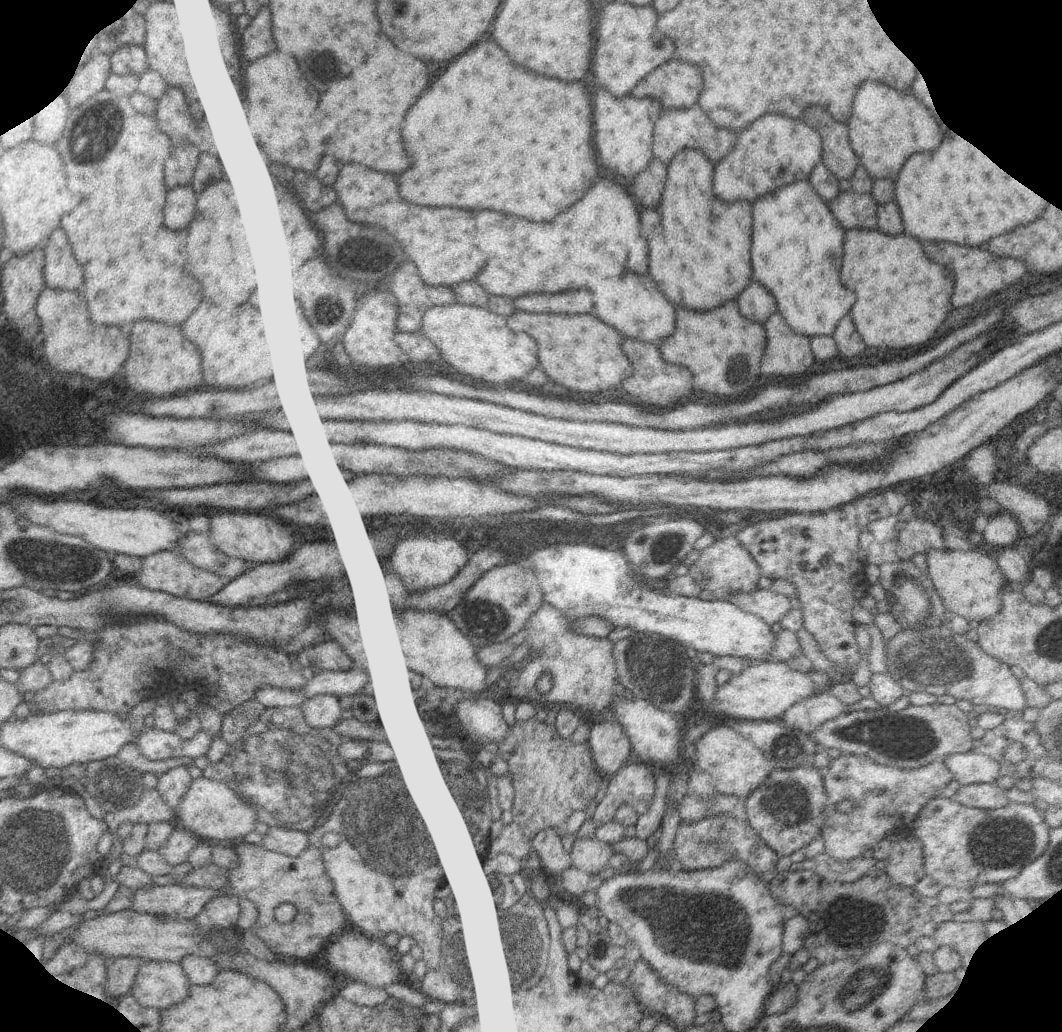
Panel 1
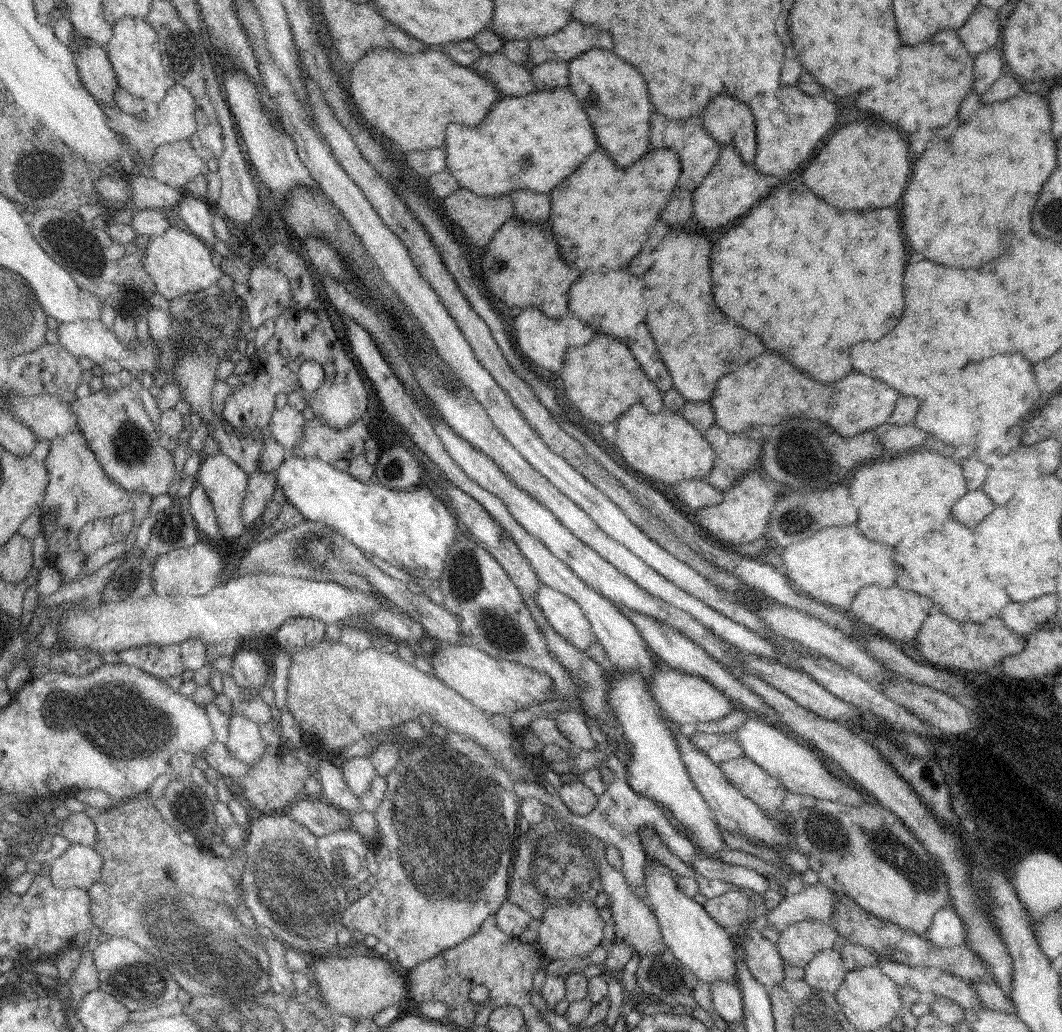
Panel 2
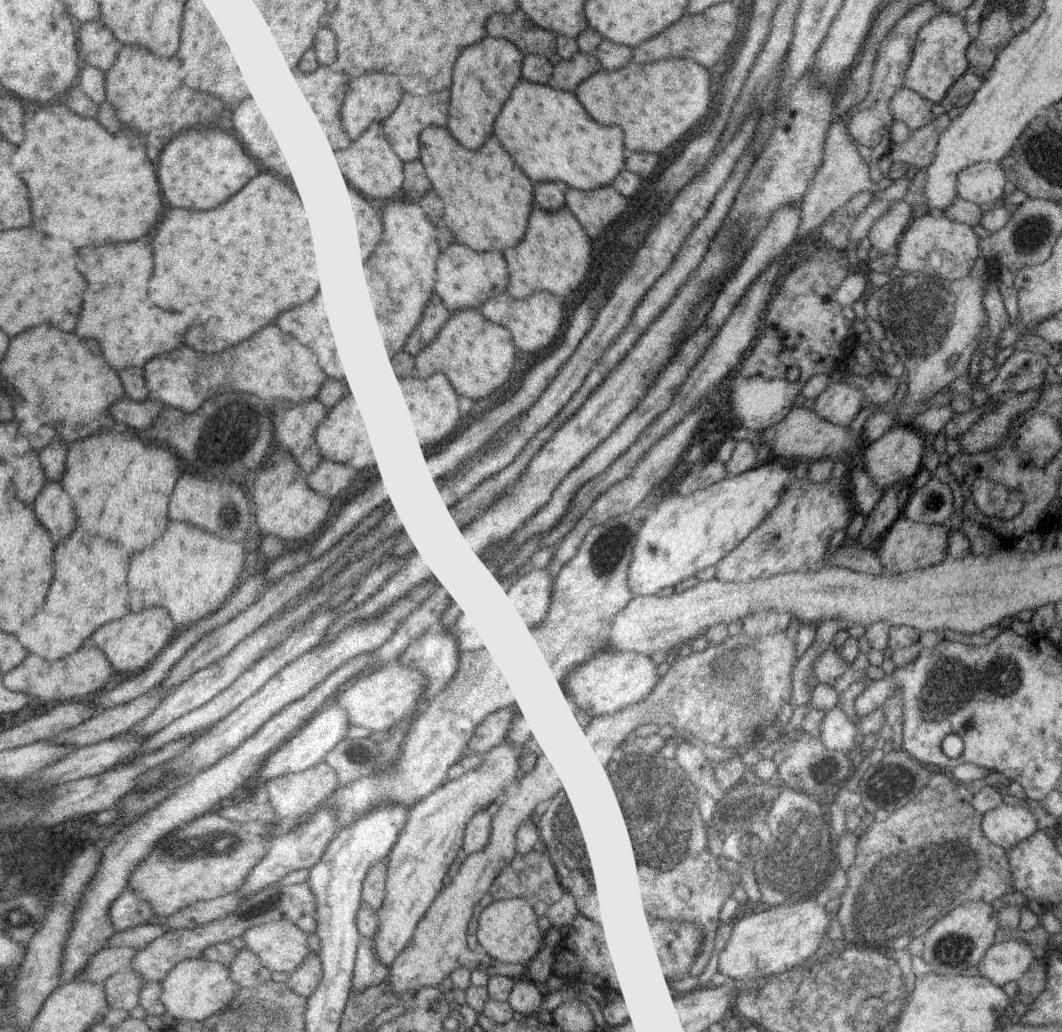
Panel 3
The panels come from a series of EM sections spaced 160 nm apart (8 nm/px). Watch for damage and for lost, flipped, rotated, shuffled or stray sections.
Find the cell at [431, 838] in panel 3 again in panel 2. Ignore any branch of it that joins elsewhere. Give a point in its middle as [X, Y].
[695, 942]

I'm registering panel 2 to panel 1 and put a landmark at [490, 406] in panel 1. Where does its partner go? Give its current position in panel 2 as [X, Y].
[617, 484]

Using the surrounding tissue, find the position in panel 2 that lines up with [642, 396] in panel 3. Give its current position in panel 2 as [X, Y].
[436, 402]

